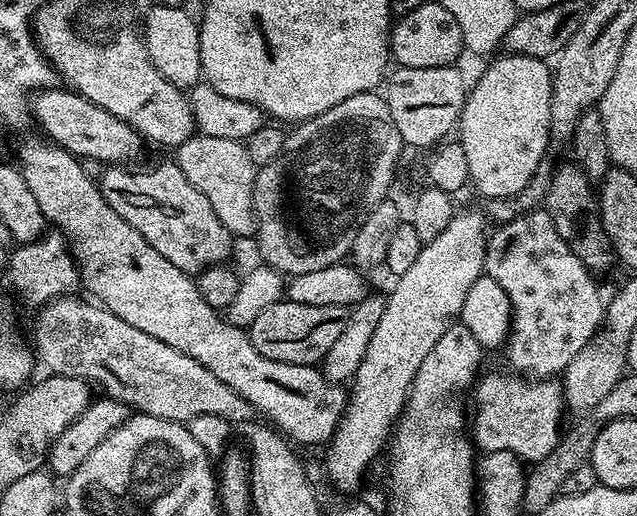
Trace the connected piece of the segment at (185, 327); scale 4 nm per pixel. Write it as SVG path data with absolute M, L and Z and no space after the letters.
M37 137L26 138L19 144L16 165L22 171L24 184L28 184L32 196L36 196L36 204L40 204L40 212L44 212L47 223L66 237L74 262L78 265L81 285L84 290L86 286L91 294L87 295L105 306L108 312L120 316L120 320L132 324L132 328L140 328L140 332L148 332L148 336L164 340L164 344L176 348L176 352L192 356L196 364L204 364L216 380L224 380L228 388L244 396L244 400L248 400L248 404L259 415L263 414L261 417L281 431L291 443L319 447L329 443L346 407L347 391L339 383L329 382L317 365L288 364L260 356L249 333L243 327L227 322L217 309L206 304L198 291L197 281L176 268L176 264L164 260L164 256L160 256L160 252L156 252L156 248L152 248L152 244L148 244L148 240L144 240L144 236L140 236L140 232L136 232L136 228L132 228L132 224L128 224L128 220L124 220L124 216L120 216L108 200L104 200L101 185L84 172L81 161L75 155L62 146L55 146L45 137Z

